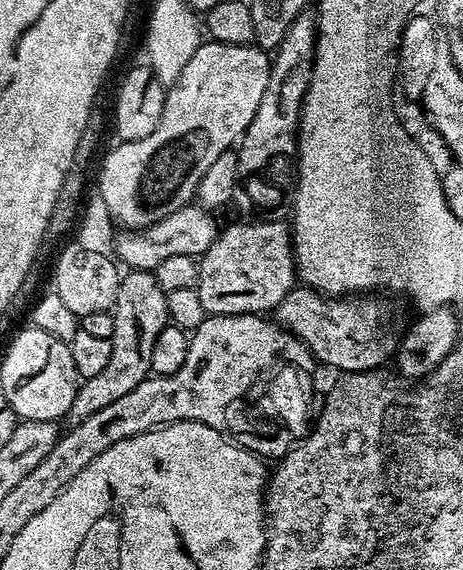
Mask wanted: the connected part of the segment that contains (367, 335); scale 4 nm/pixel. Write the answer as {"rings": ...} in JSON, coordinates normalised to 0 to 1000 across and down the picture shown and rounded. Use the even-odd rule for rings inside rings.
{"rings":[[[639,502],[633,504],[629,511],[622,512],[618,523],[603,532],[600,539],[592,542],[592,554],[598,561],[598,567],[605,568],[607,574],[620,575],[624,582],[637,586],[674,618],[676,626],[691,637],[691,633],[717,646],[730,647],[730,653],[749,656],[756,653],[795,653],[810,651],[821,644],[829,642],[829,635],[834,628],[838,630],[853,619],[853,614],[860,607],[860,582],[853,582],[860,572],[860,558],[855,554],[853,540],[838,530],[829,530],[825,526],[816,526],[812,523],[799,523],[801,519],[713,519],[700,518],[698,514],[685,512],[676,505],[667,505],[663,502]]]}

